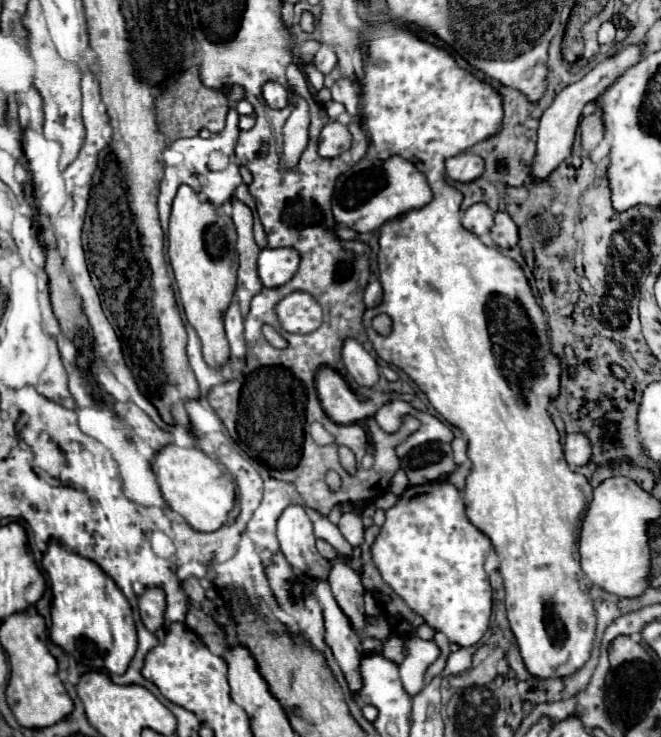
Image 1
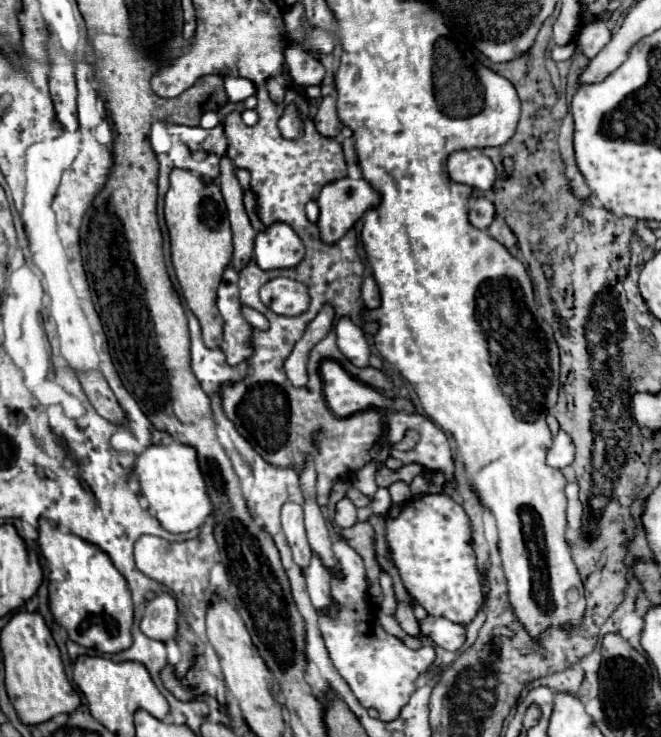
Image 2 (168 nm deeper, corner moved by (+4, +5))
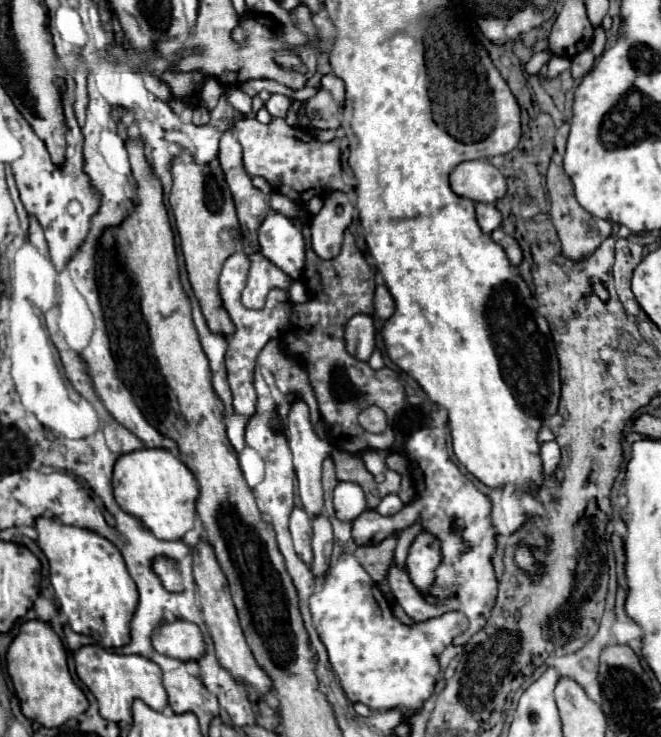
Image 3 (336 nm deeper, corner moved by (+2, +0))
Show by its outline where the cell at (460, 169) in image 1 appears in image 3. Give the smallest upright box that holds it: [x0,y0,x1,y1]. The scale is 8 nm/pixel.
[450,160,506,202]

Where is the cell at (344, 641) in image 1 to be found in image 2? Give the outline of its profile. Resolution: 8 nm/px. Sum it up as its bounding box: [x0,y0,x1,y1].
[306,553,336,611]

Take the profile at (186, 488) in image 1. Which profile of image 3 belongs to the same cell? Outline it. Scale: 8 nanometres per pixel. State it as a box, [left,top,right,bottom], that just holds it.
[114,448,198,540]

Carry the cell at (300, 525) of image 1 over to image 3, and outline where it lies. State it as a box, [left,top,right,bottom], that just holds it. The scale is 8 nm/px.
[290,508,312,562]

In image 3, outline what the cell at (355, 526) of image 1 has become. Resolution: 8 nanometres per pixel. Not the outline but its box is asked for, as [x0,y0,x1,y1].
[334,482,366,522]

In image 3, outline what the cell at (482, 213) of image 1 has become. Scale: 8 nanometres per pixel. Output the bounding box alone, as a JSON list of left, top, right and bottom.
[476,204,502,234]

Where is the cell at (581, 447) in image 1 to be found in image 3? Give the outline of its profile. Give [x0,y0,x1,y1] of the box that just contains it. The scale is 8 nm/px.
[540,440,560,476]

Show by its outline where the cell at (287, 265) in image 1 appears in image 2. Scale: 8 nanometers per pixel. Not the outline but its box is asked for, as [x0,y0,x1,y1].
[254,223,304,269]

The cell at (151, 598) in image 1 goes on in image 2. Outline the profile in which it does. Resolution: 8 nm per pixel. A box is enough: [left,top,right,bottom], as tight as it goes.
[140,593,178,641]

